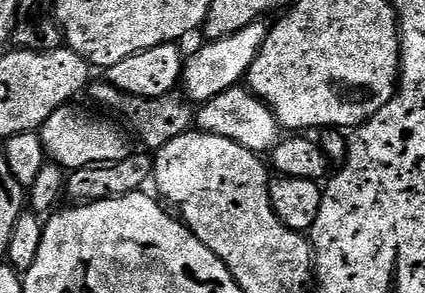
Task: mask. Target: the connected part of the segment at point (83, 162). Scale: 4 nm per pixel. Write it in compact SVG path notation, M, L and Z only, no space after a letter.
M75 103L62 105L60 109L53 111L53 115L49 115L49 119L45 119L43 128L38 130L48 158L54 164L64 171L74 171L90 165L106 165L131 156L133 146L127 142L128 134L122 128L114 129L109 122L102 121L77 106Z

